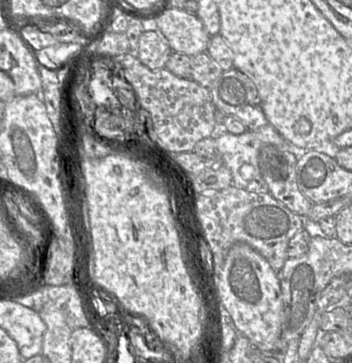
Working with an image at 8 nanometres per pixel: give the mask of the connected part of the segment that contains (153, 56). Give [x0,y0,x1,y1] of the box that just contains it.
[137,30,171,70]

